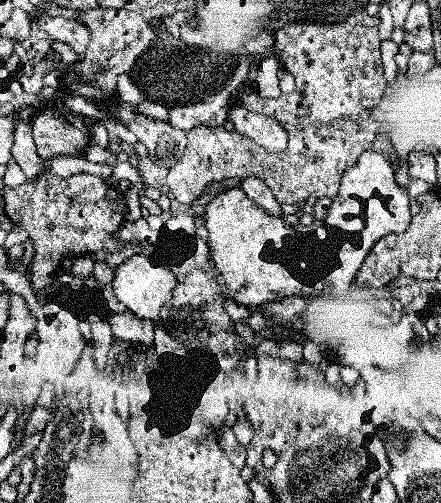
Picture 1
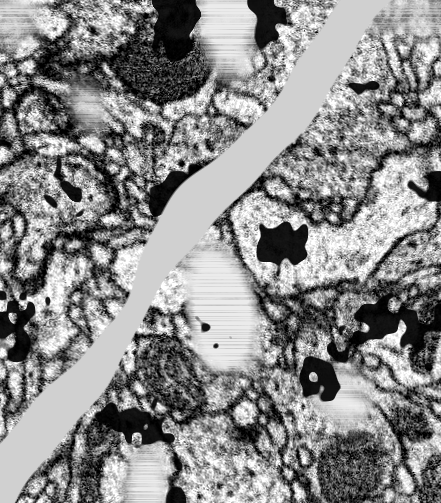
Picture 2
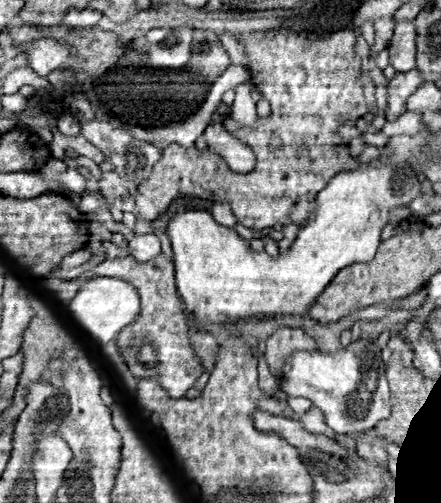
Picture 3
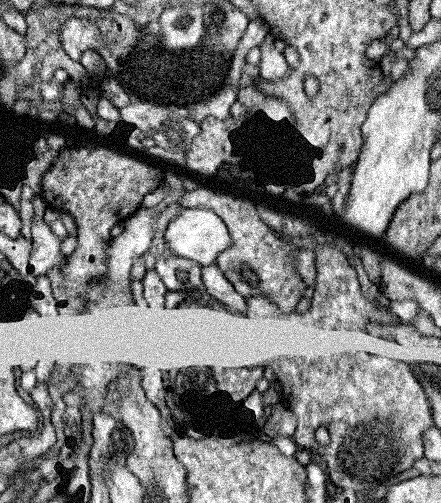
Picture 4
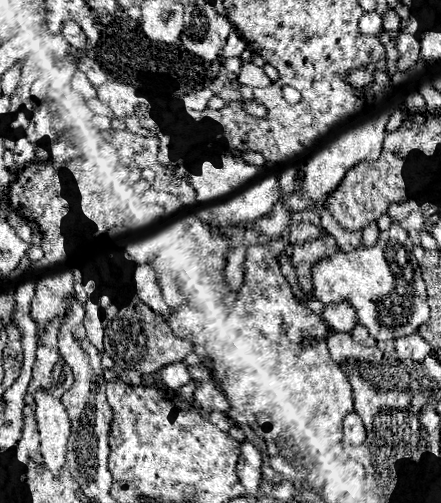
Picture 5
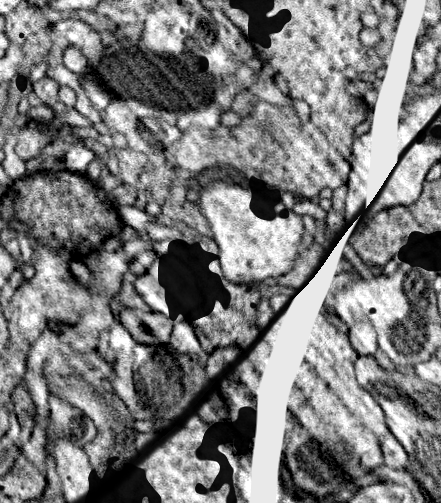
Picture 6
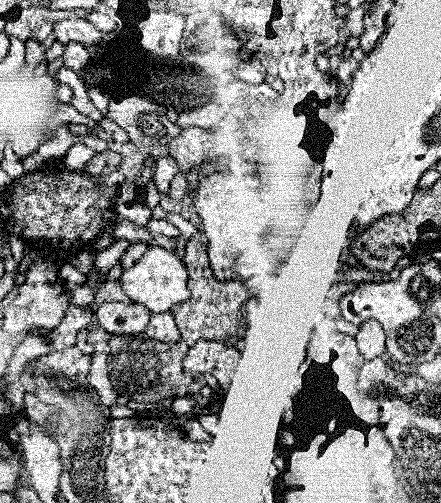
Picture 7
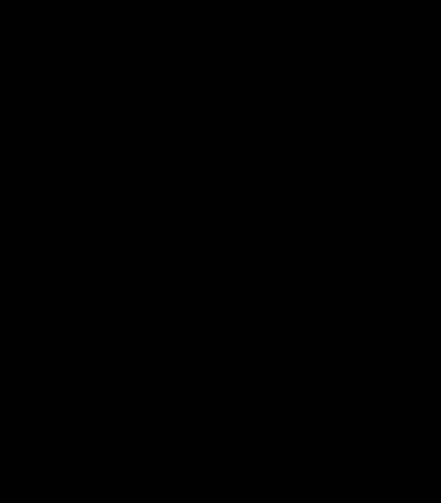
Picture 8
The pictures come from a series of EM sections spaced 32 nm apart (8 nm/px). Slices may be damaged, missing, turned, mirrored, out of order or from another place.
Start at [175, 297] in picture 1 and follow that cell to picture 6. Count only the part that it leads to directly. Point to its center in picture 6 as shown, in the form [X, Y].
[230, 316]

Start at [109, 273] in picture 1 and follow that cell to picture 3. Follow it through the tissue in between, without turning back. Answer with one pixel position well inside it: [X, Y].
[66, 291]

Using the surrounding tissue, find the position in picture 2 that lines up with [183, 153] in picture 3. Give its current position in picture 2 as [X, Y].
[197, 123]

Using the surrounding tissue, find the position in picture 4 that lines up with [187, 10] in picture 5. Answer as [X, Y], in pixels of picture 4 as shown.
[205, 12]

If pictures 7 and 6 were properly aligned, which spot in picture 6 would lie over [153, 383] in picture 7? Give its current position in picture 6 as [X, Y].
[176, 397]

